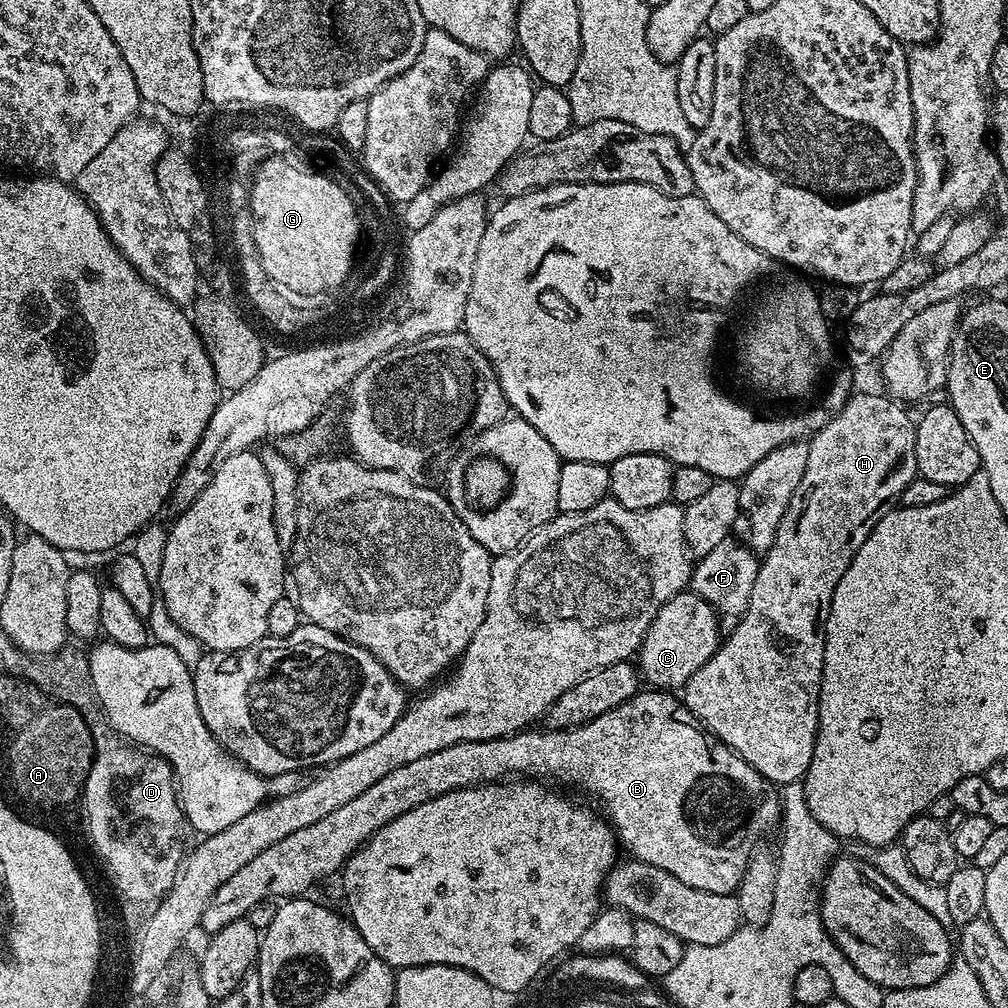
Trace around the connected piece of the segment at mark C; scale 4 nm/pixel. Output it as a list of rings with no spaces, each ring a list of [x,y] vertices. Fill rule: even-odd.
[[[685,590],[674,594],[670,602],[658,610],[650,622],[640,644],[638,653],[638,671],[645,681],[648,680],[656,690],[680,690],[685,682],[706,662],[720,647],[722,633],[720,617],[698,594]]]

